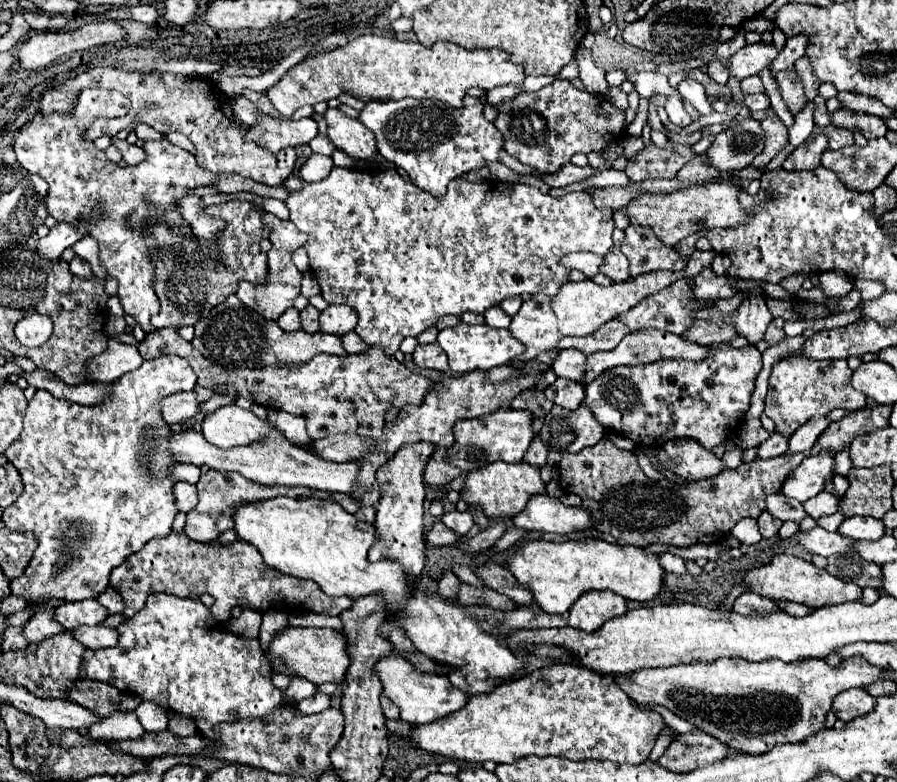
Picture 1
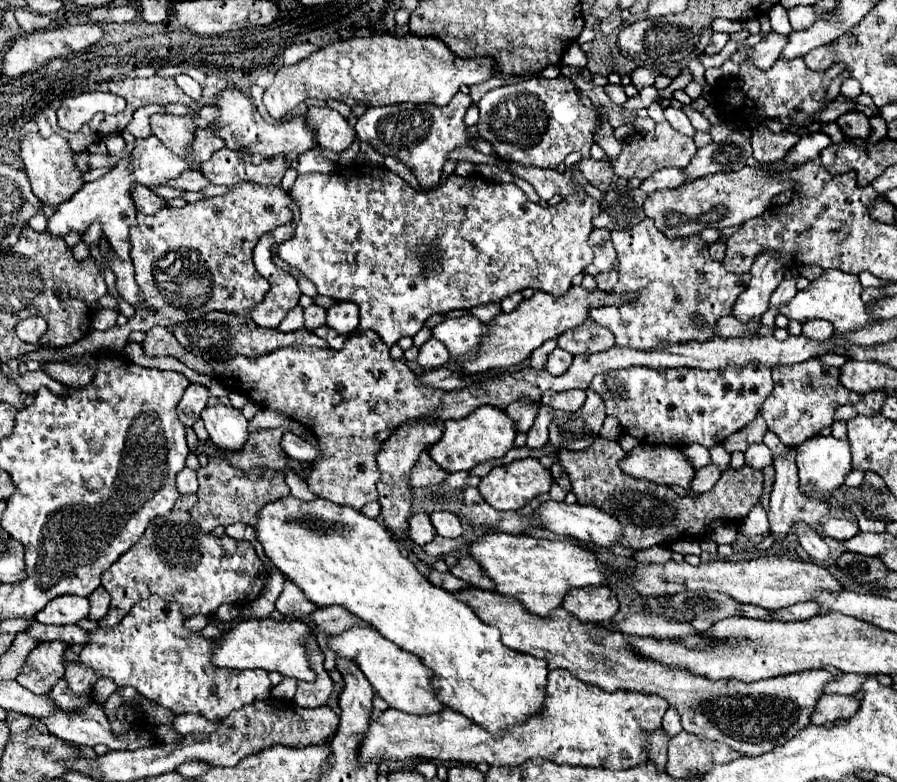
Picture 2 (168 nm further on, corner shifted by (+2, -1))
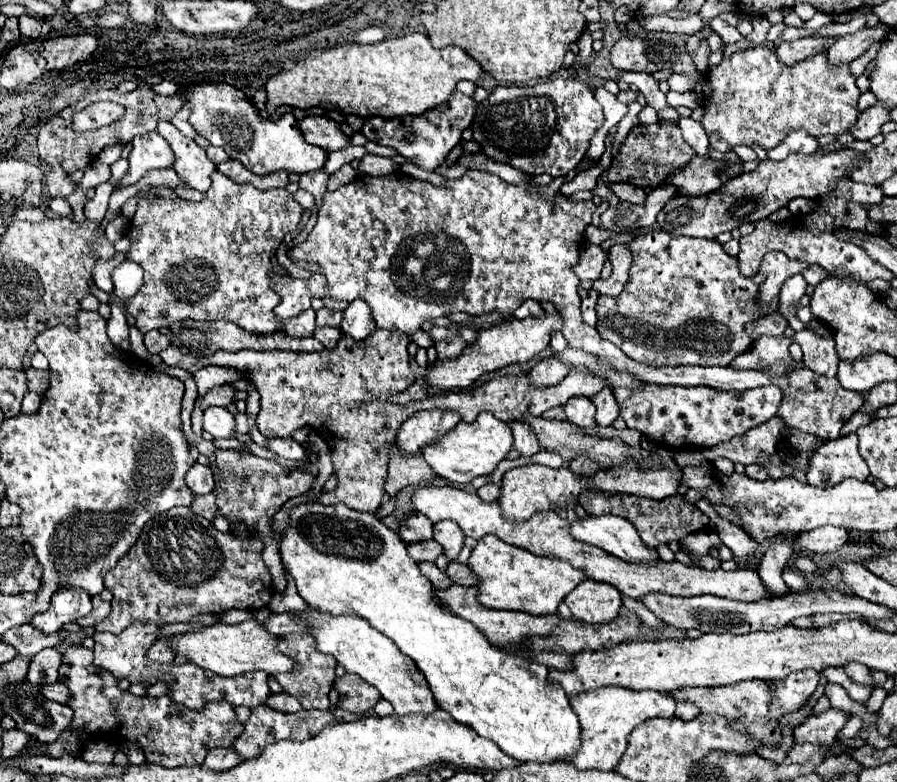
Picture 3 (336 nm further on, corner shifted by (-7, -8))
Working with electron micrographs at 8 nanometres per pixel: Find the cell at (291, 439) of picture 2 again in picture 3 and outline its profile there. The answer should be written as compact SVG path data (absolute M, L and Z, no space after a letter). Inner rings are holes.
M267 439L267 445L265 445L273 455L277 457L285 457L285 459L297 459L301 461L305 451L303 451L303 445L299 445L297 441L293 439Z

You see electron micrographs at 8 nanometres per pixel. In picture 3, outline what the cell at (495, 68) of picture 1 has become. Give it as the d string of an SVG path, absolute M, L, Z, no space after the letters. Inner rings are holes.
M423 33L385 39L373 45L343 43L319 55L307 55L291 71L273 75L265 83L267 111L273 113L277 107L289 105L297 109L341 109L345 115L379 115L385 119L421 115L429 107L445 103L457 81L477 81L481 75L481 65L465 55L461 47L435 49Z

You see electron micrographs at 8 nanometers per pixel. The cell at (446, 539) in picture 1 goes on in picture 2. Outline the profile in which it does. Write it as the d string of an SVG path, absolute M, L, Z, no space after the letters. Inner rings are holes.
M422 512L414 514L410 520L410 538L416 544L424 546L424 544L430 544L434 540L434 536L436 536L436 530L434 530L428 514L422 514Z

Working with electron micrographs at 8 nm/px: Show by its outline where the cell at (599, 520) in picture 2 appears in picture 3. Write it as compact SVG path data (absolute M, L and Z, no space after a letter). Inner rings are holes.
M617 515L585 517L571 523L571 533L577 541L597 545L613 557L629 563L657 563L657 549L647 547L635 527Z

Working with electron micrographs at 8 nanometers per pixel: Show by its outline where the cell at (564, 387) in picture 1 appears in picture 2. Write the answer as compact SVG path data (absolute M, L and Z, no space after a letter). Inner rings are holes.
M546 390L540 402L550 406L550 408L556 408L556 410L576 412L578 408L582 408L584 400L586 400L586 392L584 390L566 390L566 392Z

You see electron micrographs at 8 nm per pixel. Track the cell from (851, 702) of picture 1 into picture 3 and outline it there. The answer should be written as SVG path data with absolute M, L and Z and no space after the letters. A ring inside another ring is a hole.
M827 709L821 715L807 717L801 725L795 727L795 743L813 743L813 745L833 745L837 733L847 723L847 713L839 709Z

